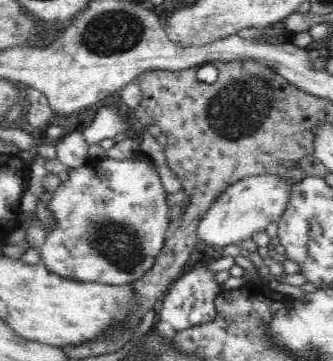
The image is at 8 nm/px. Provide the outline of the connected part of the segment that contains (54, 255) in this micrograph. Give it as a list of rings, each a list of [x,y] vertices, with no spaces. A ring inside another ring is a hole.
[[[143,151],[134,152],[126,160],[118,160],[118,157],[92,159],[82,167],[71,168],[69,179],[61,182],[55,192],[44,198],[49,222],[40,251],[42,263],[50,272],[78,282],[122,286],[141,279],[154,266],[166,243],[170,204],[164,188],[156,164]]]

